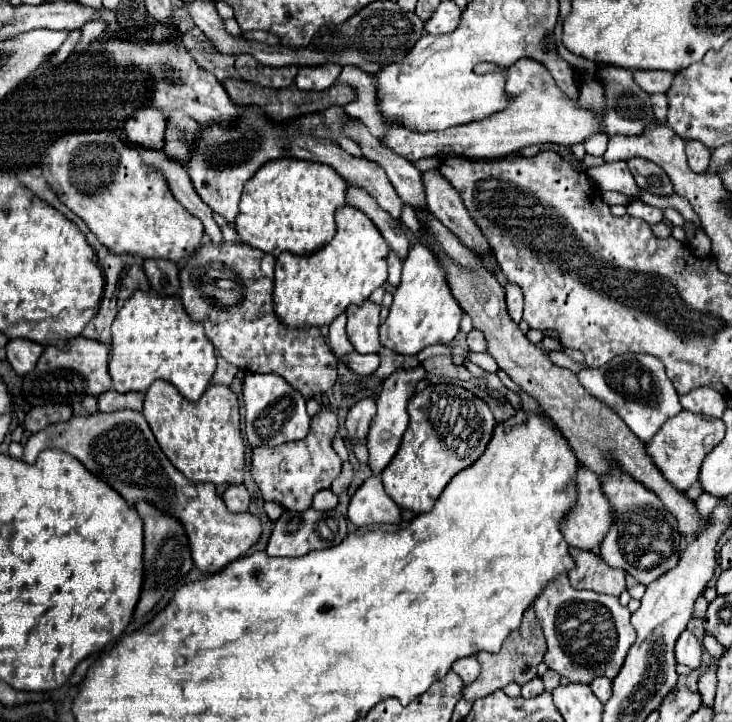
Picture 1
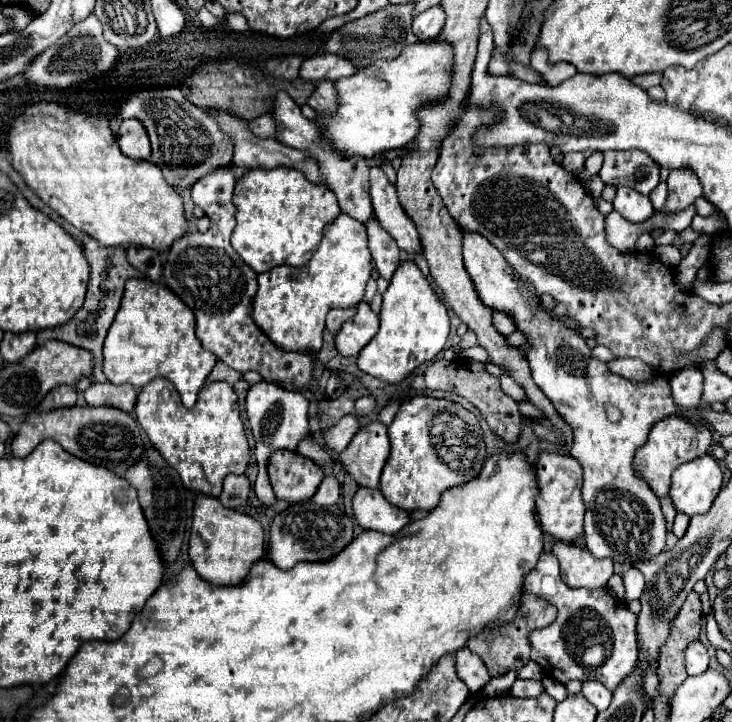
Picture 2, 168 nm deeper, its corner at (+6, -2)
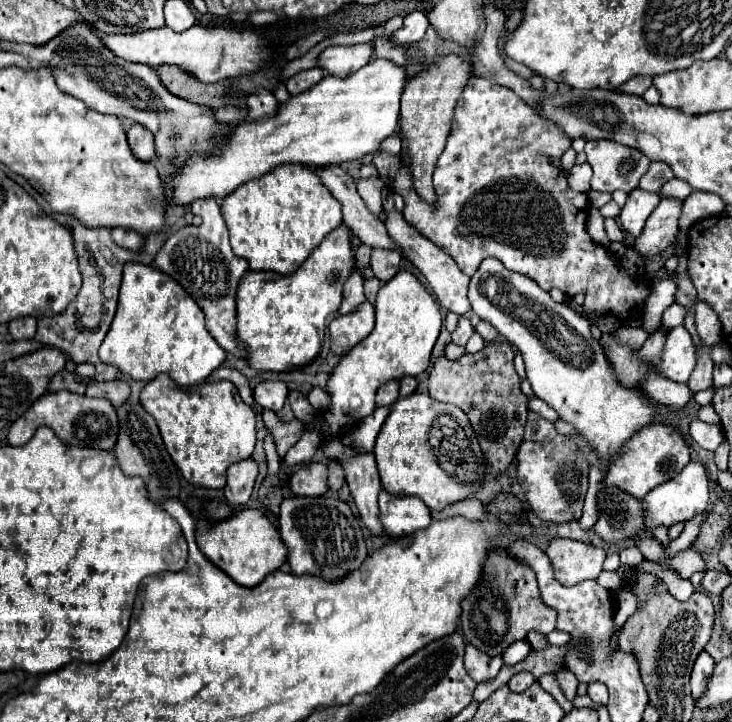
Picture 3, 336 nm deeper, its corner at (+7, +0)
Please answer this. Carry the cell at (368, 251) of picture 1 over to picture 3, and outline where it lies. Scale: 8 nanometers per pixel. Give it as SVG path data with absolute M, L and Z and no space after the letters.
M339 225L291 277L267 271L247 271L243 275L237 291L237 337L249 349L247 361L251 367L259 371L293 371L318 356L327 317L339 309L343 285L355 271L351 237L347 225Z

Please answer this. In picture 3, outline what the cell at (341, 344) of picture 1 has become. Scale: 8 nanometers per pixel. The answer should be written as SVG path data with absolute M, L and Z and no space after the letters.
M353 271L353 275L345 281L345 289L343 289L343 303L339 307L339 315L347 315L351 311L357 309L357 305L361 305L361 301L365 299L363 295L363 279L357 271Z

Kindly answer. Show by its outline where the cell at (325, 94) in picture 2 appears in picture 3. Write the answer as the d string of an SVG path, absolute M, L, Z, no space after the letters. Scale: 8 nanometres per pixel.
M317 67L315 69L309 69L309 71L301 71L301 73L297 73L295 77L291 77L287 81L287 91L291 95L301 95L303 91L311 89L321 77L323 77L323 71L317 69Z

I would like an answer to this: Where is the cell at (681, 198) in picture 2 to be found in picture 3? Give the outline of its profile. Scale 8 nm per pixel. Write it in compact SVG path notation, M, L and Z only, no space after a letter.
M661 197L659 205L647 219L643 233L633 241L641 255L657 255L675 241L681 209L683 201L675 201L675 197Z

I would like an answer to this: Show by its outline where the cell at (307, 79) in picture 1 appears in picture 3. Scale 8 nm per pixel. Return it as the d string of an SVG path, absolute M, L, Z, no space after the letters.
M357 43L349 47L327 47L319 57L317 57L317 67L323 69L327 75L335 77L349 77L357 69L369 63L373 47L369 43Z

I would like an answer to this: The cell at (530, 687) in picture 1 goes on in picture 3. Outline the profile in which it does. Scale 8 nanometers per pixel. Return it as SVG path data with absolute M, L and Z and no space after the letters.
M523 671L523 673L517 673L517 675L513 675L511 679L509 679L509 689L511 691L515 691L515 693L523 693L525 689L529 689L531 685L535 683L535 677L531 675L531 673L527 673L527 671Z

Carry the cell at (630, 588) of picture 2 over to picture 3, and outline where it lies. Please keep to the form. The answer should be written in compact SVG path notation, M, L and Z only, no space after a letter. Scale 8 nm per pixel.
M623 593L623 595L621 595L621 603L619 603L619 607L617 607L615 613L614 634L624 625L627 617L629 617L631 613L635 613L635 609L637 609L635 595L633 595L633 593Z

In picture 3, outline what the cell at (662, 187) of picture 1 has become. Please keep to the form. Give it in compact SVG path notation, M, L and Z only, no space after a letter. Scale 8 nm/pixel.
M607 139L587 141L585 155L593 167L591 189L595 191L623 189L629 193L639 187L639 179L649 169L649 159L643 153Z

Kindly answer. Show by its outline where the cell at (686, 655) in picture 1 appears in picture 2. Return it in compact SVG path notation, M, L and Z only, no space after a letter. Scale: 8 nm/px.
M700 641L692 643L692 647L688 647L688 651L686 651L686 671L688 671L688 675L704 673L708 669L708 661L710 661L708 651Z

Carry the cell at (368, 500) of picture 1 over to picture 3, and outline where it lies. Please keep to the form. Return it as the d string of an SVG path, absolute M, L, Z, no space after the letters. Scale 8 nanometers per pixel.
M387 491L379 493L379 521L391 537L405 537L431 523L429 507L417 497L393 497Z

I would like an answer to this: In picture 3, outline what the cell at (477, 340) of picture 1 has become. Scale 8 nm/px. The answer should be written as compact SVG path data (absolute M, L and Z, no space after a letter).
M459 317L459 325L457 329L451 333L453 335L453 343L457 345L465 345L469 341L469 337L473 335L473 325L467 317Z

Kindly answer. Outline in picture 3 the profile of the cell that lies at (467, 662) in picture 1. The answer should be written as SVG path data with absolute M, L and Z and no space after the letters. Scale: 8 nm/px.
M473 645L465 647L465 669L475 679L475 683L493 679L501 667L503 667L501 657L491 657Z

